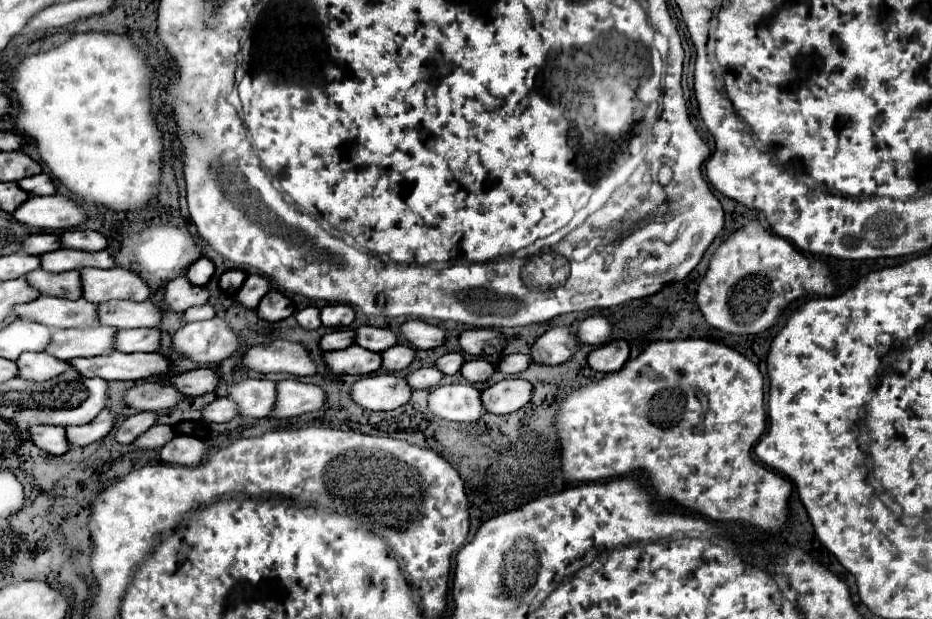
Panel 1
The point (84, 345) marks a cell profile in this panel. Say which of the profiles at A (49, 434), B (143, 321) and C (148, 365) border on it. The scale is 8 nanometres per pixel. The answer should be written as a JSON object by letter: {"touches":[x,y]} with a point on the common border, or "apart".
{"A":"apart","B":{"touches":[109,326]},"C":{"touches":[92,356]}}

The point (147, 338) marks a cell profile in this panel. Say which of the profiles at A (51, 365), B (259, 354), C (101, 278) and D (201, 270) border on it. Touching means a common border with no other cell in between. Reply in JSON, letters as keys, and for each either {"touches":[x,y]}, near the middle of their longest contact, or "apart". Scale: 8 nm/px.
{"A":"apart","B":"apart","C":"apart","D":"apart"}

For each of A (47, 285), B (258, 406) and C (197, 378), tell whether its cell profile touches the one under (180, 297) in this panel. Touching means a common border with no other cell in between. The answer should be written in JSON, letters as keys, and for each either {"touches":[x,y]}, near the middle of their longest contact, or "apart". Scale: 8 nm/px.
{"A":"apart","B":"apart","C":"apart"}

